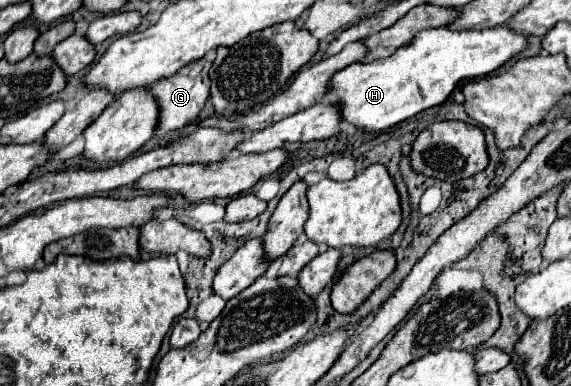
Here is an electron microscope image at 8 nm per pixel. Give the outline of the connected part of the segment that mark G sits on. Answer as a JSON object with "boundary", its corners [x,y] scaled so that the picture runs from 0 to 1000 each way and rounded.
{"boundary":[[[354,148],[350,158],[336,158],[336,168],[322,168],[322,179],[315,179],[308,199],[287,199],[287,210],[273,210],[273,220],[266,220],[266,241],[273,246],[280,272],[280,319],[273,334],[277,355],[315,339],[329,319],[343,313],[350,282],[357,277],[368,246],[368,194],[364,194],[368,174],[371,174],[371,153]]]}

